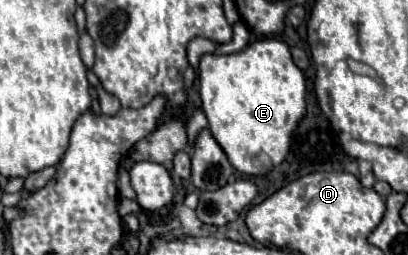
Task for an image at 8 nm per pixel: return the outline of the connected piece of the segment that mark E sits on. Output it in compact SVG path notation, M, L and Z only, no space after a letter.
M270 37L248 45L234 55L206 53L200 59L200 97L208 129L226 153L232 167L246 177L262 177L280 165L290 153L292 133L306 115L306 81L302 71L292 63L290 49L284 41Z

